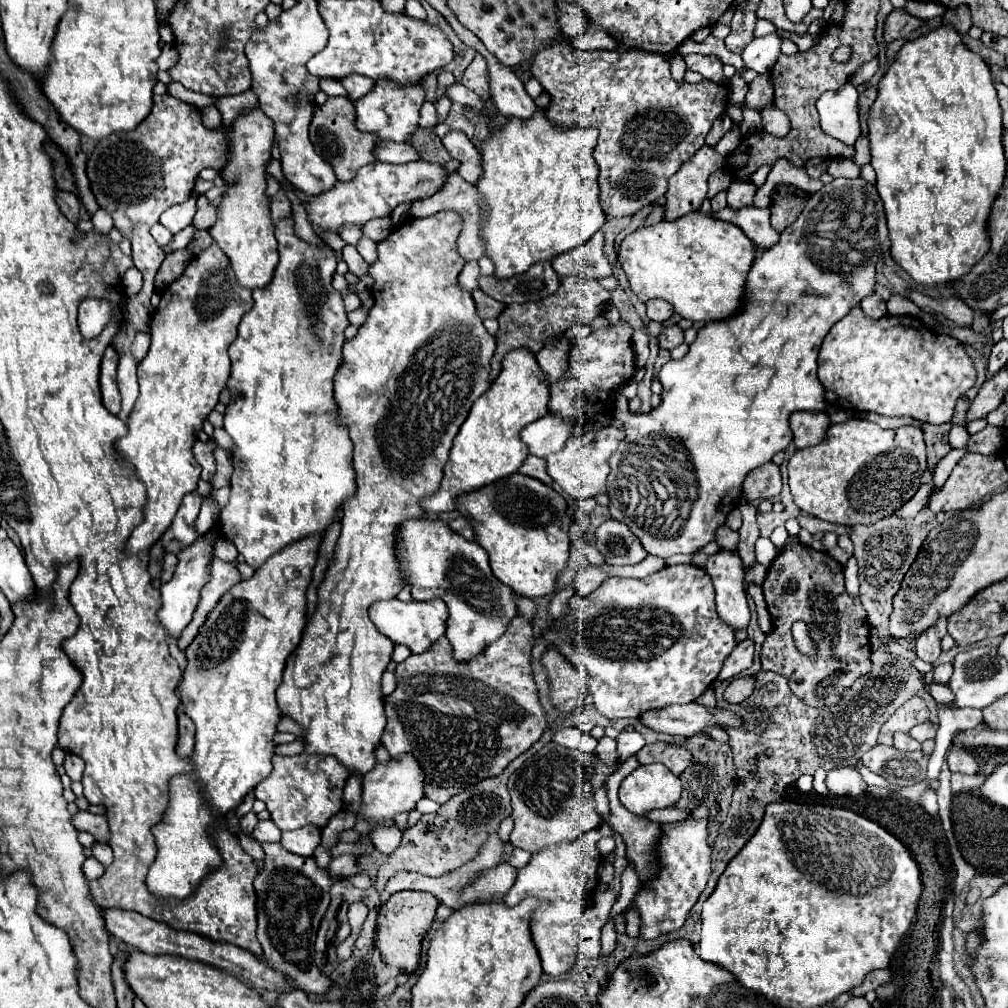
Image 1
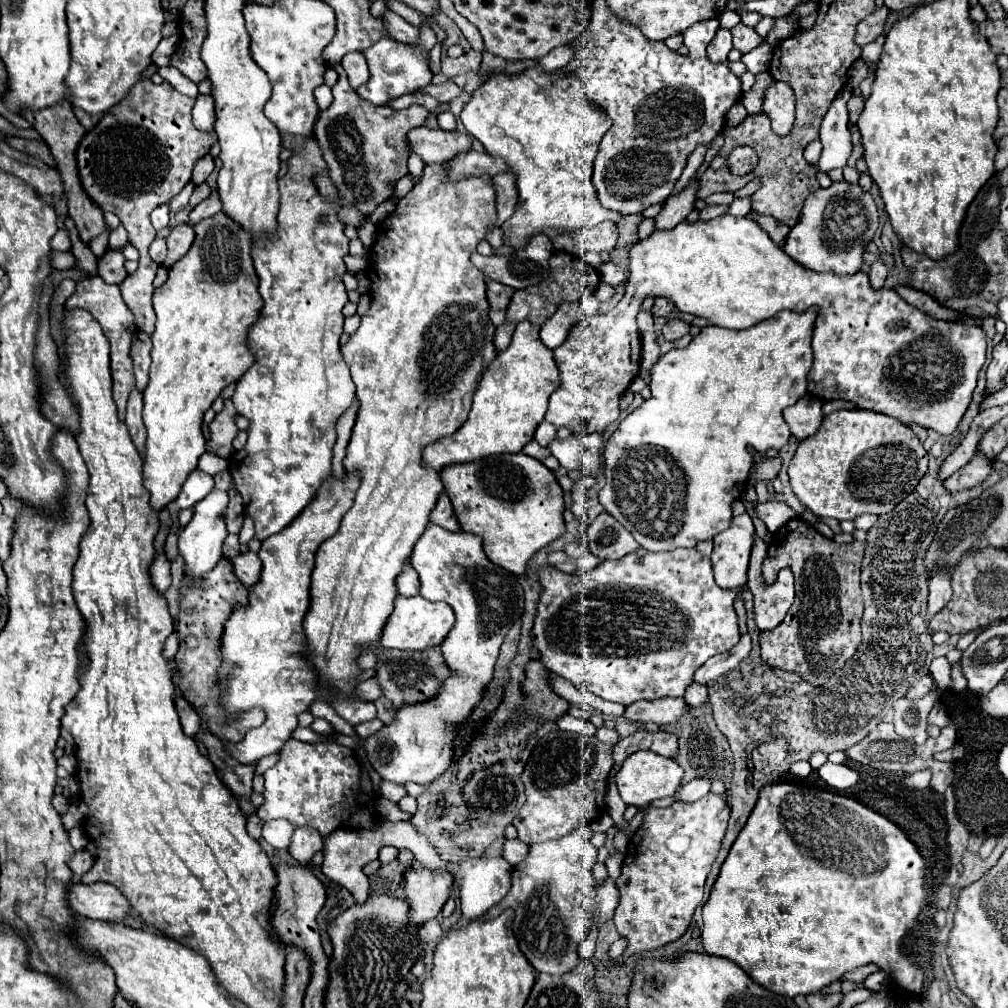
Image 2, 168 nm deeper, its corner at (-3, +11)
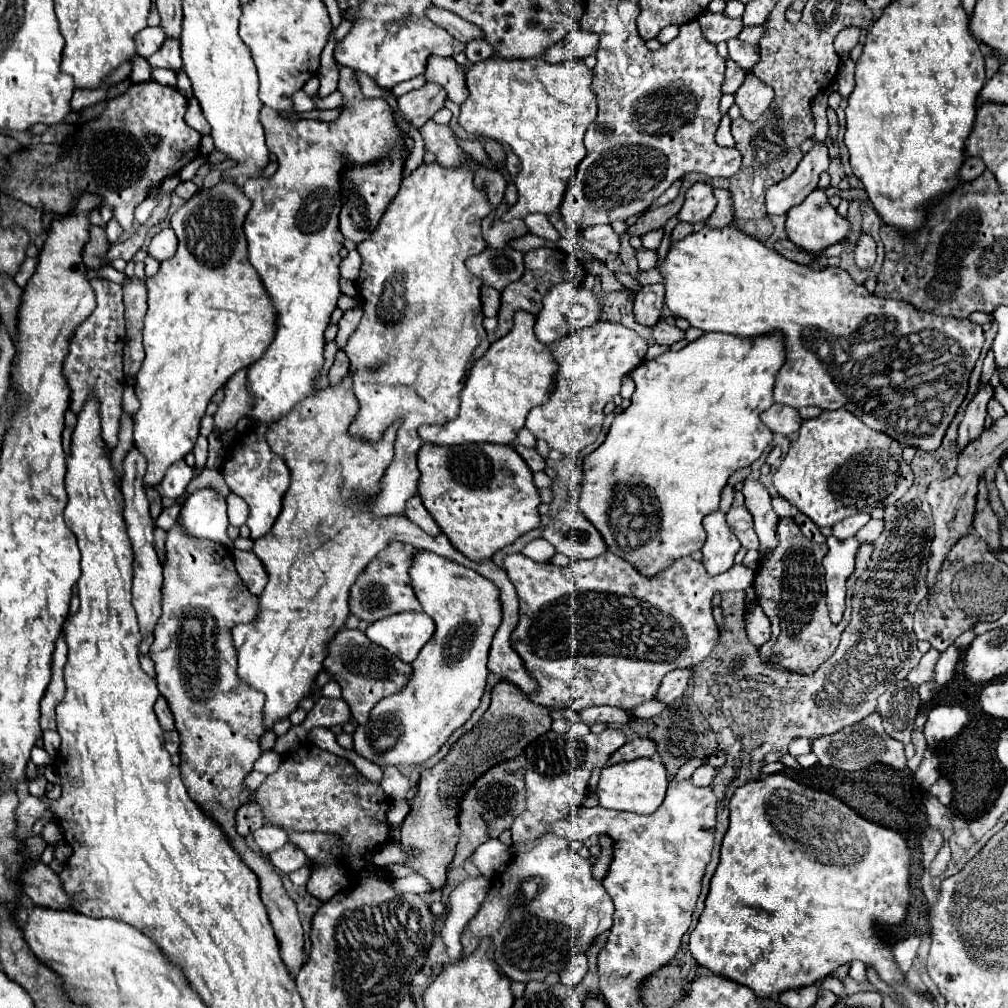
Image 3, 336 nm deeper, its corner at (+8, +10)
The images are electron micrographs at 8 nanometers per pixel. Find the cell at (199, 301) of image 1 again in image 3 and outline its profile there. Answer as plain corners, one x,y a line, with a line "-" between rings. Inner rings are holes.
227,179
207,191
199,189
171,215
171,229
179,239
177,253
171,259
161,261
157,275
145,281
149,291
149,309
143,329
145,361
135,381
135,393
141,401
141,409
135,415
135,447
147,459
145,485
157,487
167,467
193,449
211,397
233,373
253,365
275,337
275,307
247,255
243,223
249,209
251,201
241,187
235,187

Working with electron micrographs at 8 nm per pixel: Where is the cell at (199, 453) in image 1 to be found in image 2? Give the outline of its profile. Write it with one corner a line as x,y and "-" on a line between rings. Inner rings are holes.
232,400
224,401
224,410
220,414
216,414
214,422
208,426
210,428
210,438
208,438
208,452
220,456
220,458
228,458
232,454
232,440
238,434
238,428
234,424
234,406

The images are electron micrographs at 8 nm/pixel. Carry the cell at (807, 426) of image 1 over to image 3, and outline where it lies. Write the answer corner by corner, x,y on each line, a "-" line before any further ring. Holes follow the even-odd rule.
773,403
769,409
765,409
761,413
761,421
773,431
773,433
779,433
779,435
795,435
801,427
801,417
799,417
799,411
793,409
793,407
781,407
777,403

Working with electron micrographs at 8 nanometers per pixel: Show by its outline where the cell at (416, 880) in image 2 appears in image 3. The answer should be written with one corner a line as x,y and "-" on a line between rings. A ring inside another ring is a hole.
497,683
491,691
491,705
481,717
481,721
465,733
451,751
435,767
423,769
417,785
417,793
409,801
411,811
405,817
399,833
401,845
413,845
417,849
415,859
407,865
419,871
433,889
445,887
445,871
455,855
455,845
459,841
459,821
457,811
467,789
491,767
503,763
505,759
519,757
529,743
551,729
551,717
547,707
537,707
511,683

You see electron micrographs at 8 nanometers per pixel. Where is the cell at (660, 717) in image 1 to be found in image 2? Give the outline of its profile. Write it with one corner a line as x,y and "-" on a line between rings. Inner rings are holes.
656,698
656,700
640,700
626,708
626,718
632,722
648,724
654,722
658,726
672,724
680,720
690,710
684,698

